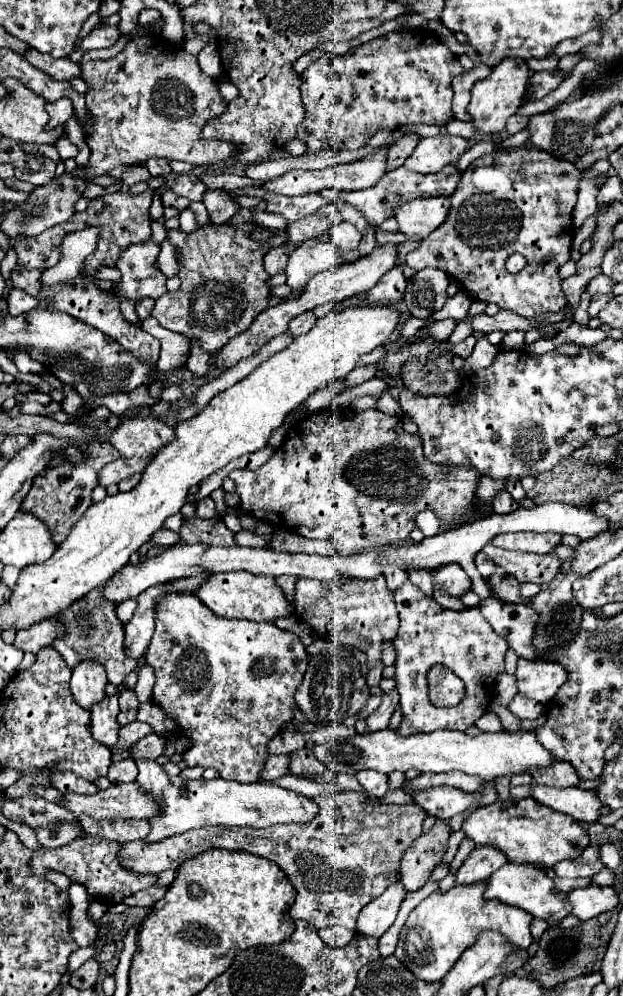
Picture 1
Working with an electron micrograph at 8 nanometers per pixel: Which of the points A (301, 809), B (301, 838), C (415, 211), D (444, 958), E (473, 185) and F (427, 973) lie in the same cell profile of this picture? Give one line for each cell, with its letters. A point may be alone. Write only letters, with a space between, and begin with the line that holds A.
A
B
C
D F
E

